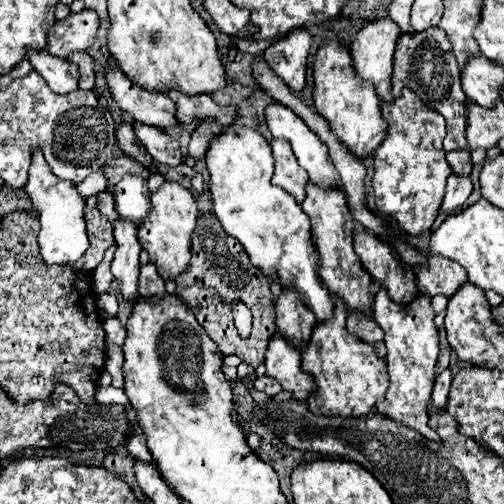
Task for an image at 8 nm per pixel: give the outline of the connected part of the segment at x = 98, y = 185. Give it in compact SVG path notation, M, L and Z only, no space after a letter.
M94 172L82 184L78 184L78 192L84 200L90 196L98 196L102 190L106 190L106 176L102 172Z

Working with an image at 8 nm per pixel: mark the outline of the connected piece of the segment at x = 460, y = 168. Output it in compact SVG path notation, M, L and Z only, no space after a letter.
M456 150L448 152L446 160L456 176L468 176L472 172L472 162L470 162L470 150Z

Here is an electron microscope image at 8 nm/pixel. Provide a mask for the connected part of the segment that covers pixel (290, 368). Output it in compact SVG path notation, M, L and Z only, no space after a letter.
M276 334L272 338L272 344L268 344L264 366L266 374L278 380L284 392L292 392L296 400L308 400L314 394L316 384L312 376L302 372L300 352L292 352L292 348L284 344L284 338L280 334Z

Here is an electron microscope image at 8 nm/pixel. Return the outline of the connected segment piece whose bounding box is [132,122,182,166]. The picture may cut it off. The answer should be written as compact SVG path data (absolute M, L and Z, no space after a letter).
M132 122L132 128L140 144L148 150L148 154L156 162L168 164L168 166L178 166L182 162L182 152L180 152L178 142L172 140L164 130L152 128L140 122Z

